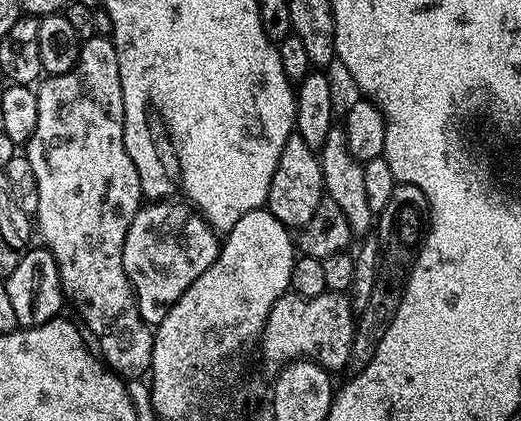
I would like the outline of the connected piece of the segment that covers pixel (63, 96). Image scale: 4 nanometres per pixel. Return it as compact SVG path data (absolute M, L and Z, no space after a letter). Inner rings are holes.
M97 33L91 39L83 40L80 44L80 59L70 69L70 73L53 75L45 78L35 88L36 104L38 105L38 125L34 125L34 133L29 137L26 150L28 150L28 167L32 170L32 179L36 182L36 215L34 211L34 227L41 235L43 246L54 257L60 274L60 284L64 290L65 300L76 306L78 314L84 318L83 326L96 338L95 346L100 346L99 354L103 362L111 370L115 371L121 379L139 379L147 376L152 370L152 336L153 328L140 315L136 304L136 295L132 292L132 282L128 280L128 274L124 268L124 246L126 245L126 233L130 229L130 223L142 206L142 192L138 169L134 169L134 161L130 161L130 153L126 153L126 141L124 140L124 98L122 97L122 81L120 80L120 66L118 65L118 53L114 49L111 38L102 37Z

